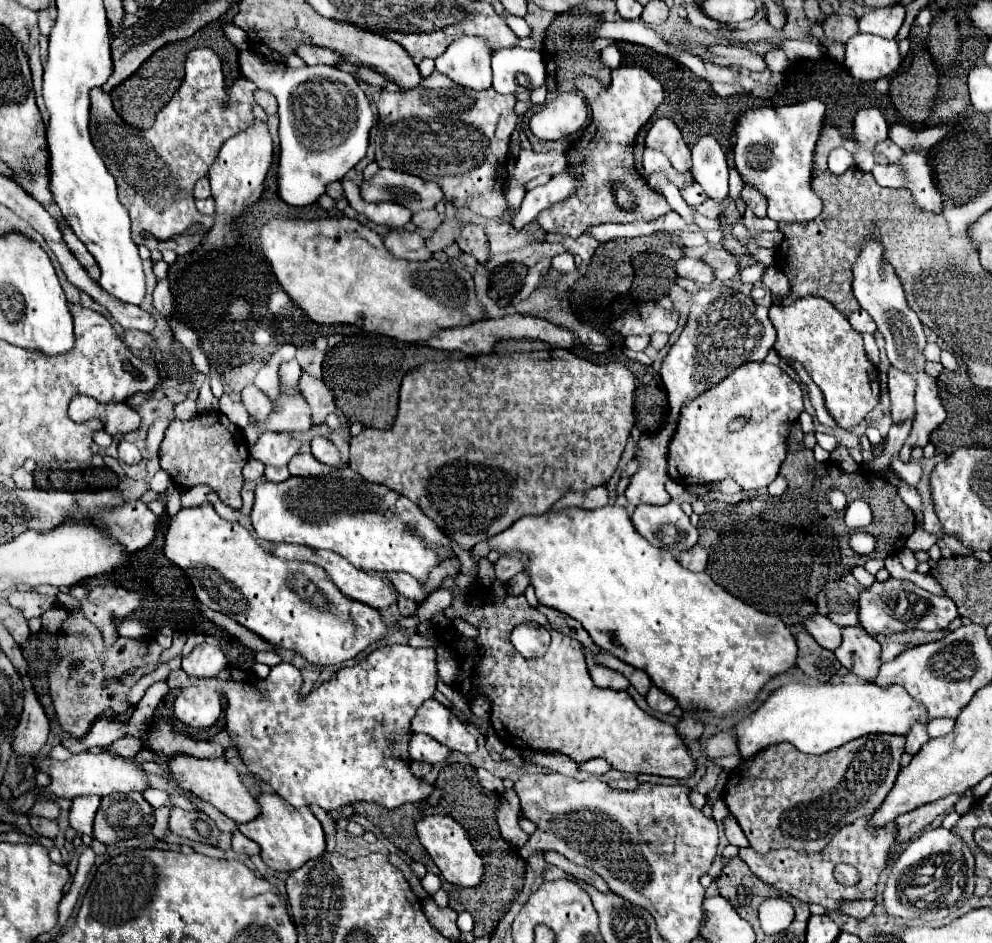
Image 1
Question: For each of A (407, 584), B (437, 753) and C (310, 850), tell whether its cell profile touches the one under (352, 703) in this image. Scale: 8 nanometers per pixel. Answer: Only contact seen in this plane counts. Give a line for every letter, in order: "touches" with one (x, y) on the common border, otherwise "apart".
A: apart
B: touches (408, 747)
C: touches (289, 802)

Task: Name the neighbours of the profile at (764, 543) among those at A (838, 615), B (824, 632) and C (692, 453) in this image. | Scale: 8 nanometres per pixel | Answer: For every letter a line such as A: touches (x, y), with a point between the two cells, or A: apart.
A: touches (821, 589)
B: touches (808, 616)
C: touches (787, 447)

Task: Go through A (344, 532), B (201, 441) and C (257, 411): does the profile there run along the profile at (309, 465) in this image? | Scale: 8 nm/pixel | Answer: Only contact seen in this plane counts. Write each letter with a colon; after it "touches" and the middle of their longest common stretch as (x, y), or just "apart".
A: touches (312, 476)
B: apart
C: apart

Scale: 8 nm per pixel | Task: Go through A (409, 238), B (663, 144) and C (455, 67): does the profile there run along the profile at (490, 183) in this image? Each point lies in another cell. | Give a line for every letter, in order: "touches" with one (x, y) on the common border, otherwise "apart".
A: apart
B: apart
C: touches (460, 84)

